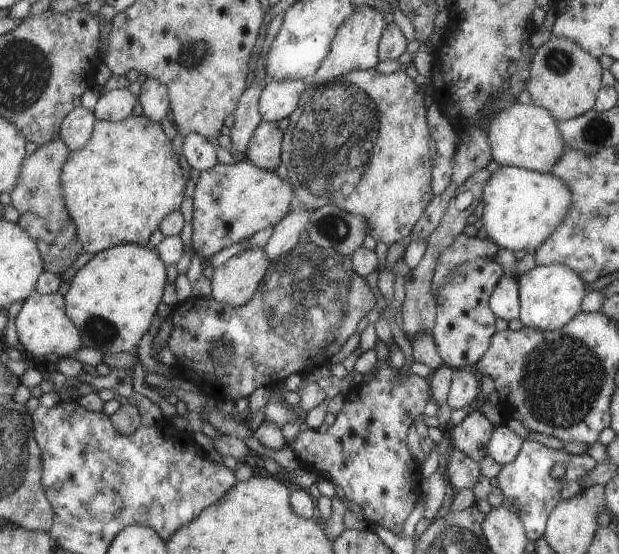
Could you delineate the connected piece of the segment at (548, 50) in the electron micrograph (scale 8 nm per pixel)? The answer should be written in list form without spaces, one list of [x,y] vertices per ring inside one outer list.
[[[564,37],[541,38],[532,61],[531,78],[525,83],[530,104],[549,110],[556,122],[578,117],[592,108],[600,89],[600,64],[578,43]]]

